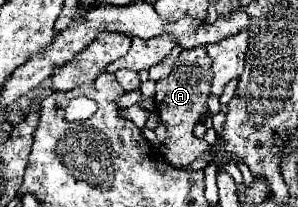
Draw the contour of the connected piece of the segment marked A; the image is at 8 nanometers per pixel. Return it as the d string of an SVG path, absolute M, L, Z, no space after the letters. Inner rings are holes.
M197 46L191 50L183 50L175 64L173 70L167 78L157 82L157 92L155 92L155 104L159 118L163 126L167 128L167 146L161 146L161 152L165 160L175 166L175 168L187 168L195 158L209 148L209 144L201 138L193 136L193 126L195 122L201 120L201 116L207 112L207 98L209 98L209 88L211 88L211 62L209 54L205 48Z

